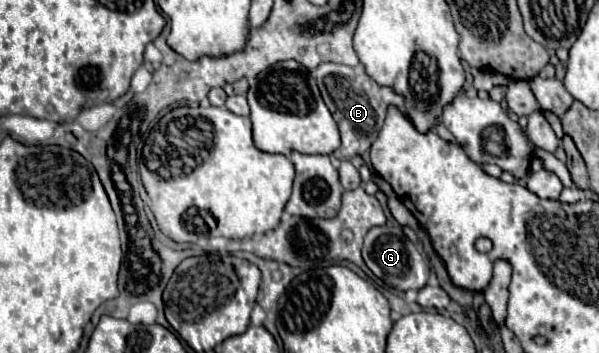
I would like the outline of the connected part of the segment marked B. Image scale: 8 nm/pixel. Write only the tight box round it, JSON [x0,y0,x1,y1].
[313,63,405,159]

